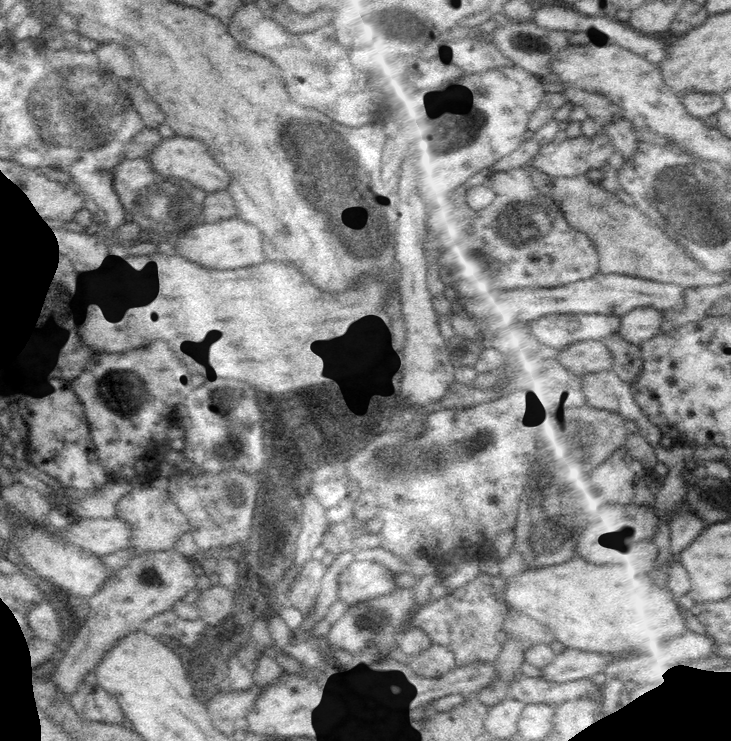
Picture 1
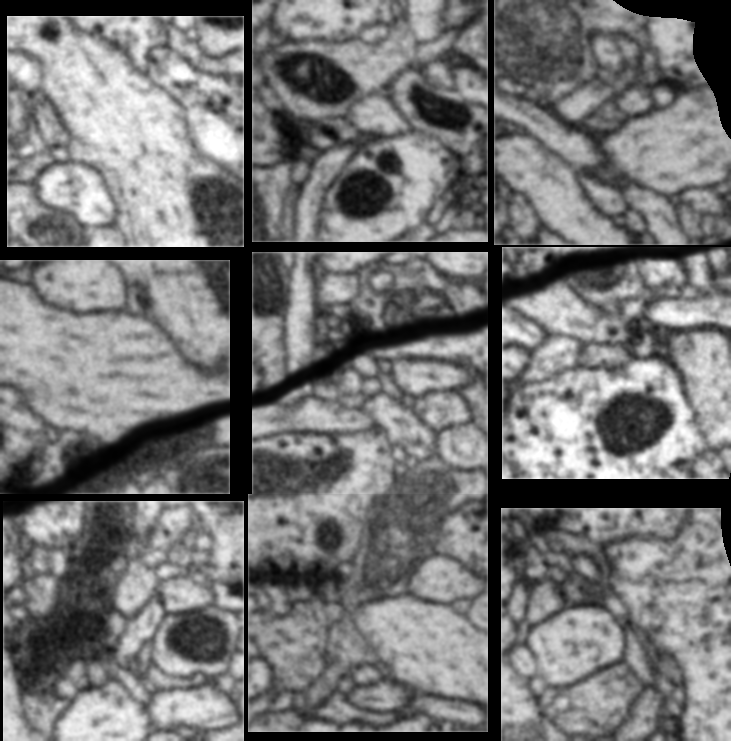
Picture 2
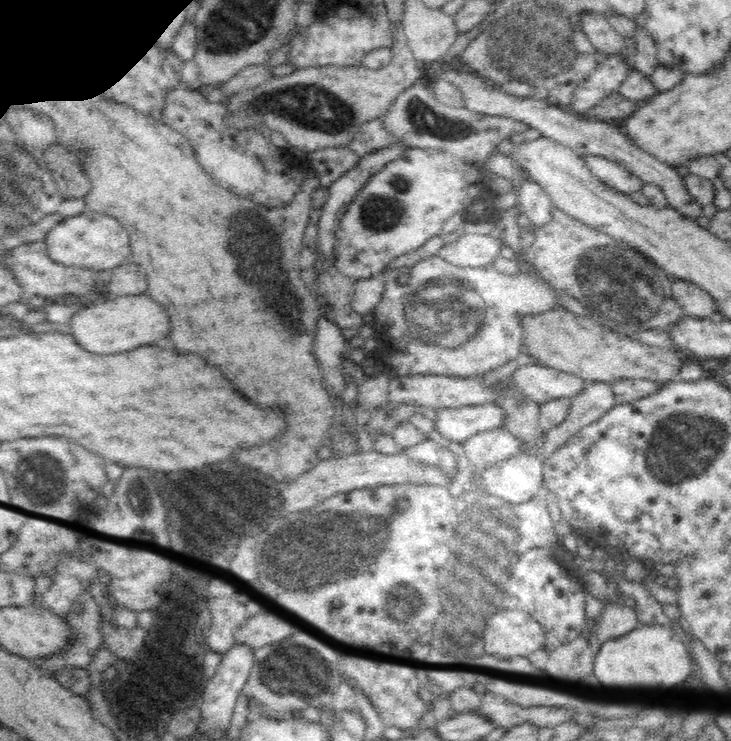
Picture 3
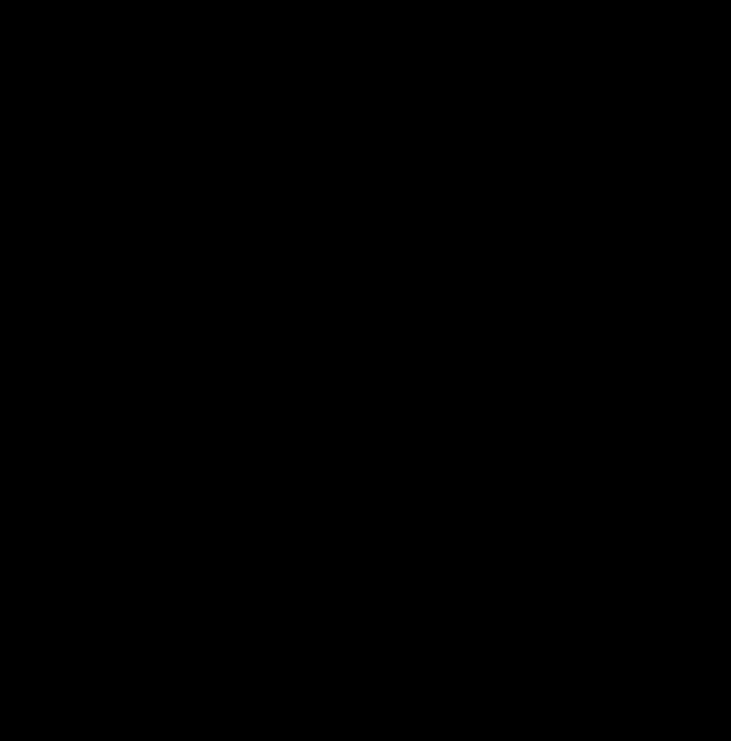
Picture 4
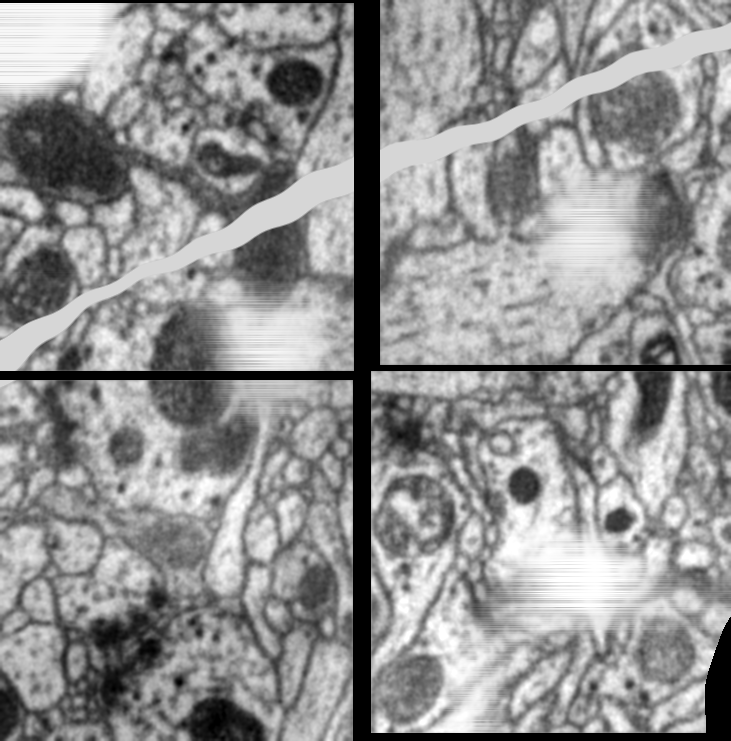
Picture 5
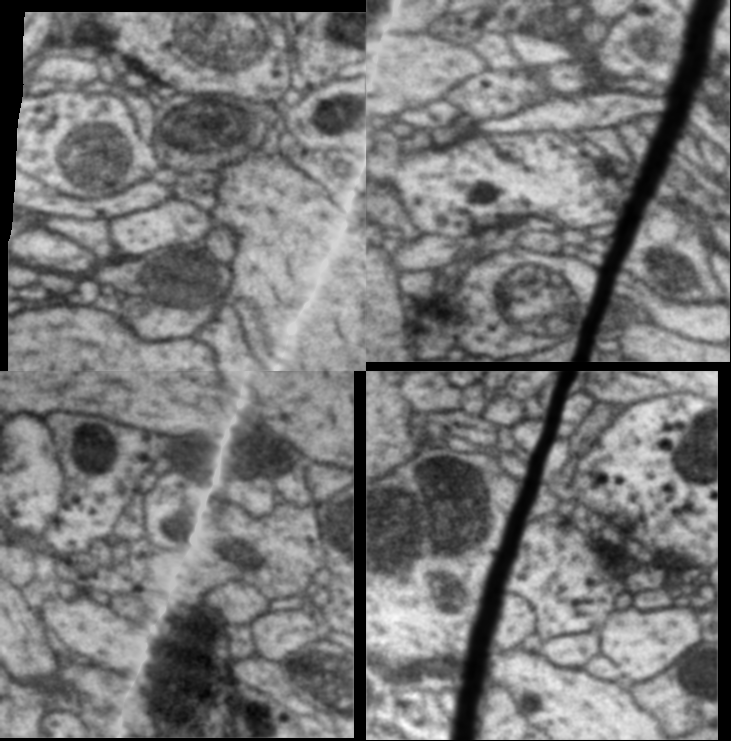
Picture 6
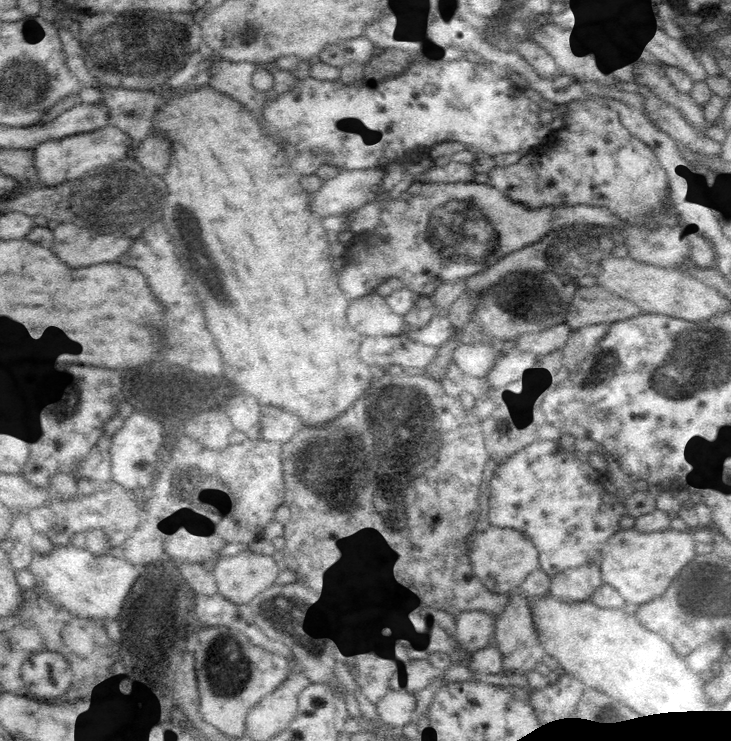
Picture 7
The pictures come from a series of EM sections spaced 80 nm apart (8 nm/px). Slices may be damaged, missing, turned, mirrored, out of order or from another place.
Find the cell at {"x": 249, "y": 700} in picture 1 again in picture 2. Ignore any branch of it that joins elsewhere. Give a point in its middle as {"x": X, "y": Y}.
{"x": 42, "y": 711}

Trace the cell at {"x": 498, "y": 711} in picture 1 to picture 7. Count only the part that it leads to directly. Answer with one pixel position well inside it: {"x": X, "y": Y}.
{"x": 397, "y": 708}

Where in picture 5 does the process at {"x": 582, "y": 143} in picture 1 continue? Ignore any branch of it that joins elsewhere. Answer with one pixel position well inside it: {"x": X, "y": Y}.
{"x": 469, "y": 540}

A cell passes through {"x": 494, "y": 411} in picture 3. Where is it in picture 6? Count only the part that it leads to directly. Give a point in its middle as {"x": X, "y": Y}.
{"x": 501, "y": 410}

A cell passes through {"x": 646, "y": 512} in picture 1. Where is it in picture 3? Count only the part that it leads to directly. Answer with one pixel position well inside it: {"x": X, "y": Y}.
{"x": 510, "y": 635}

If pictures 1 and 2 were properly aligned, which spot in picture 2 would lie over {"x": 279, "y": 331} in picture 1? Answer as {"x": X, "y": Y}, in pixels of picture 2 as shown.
{"x": 140, "y": 383}

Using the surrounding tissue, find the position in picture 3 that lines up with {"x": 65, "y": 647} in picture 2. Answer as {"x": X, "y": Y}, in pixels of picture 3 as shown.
{"x": 162, "y": 695}

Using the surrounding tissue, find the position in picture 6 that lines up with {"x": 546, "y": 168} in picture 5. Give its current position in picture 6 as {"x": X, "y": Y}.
{"x": 163, "y": 240}

